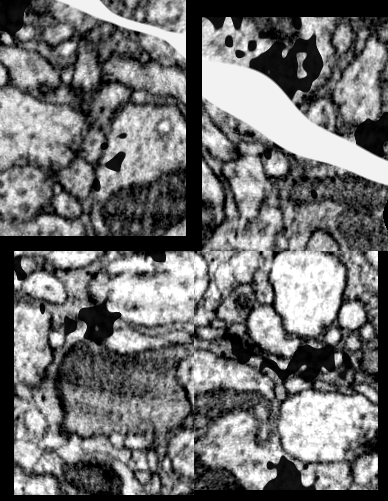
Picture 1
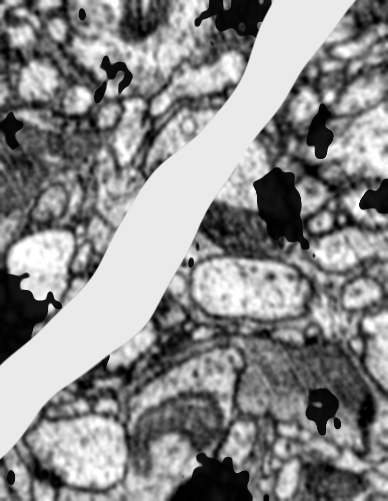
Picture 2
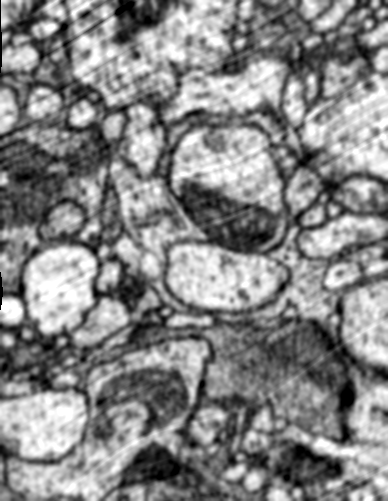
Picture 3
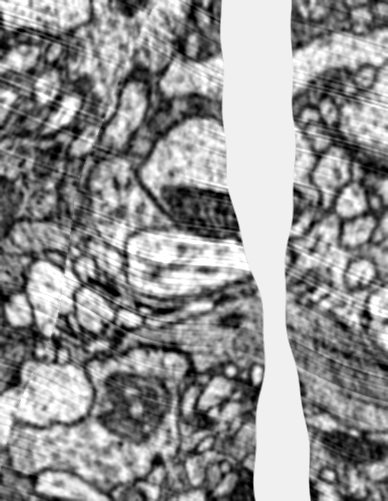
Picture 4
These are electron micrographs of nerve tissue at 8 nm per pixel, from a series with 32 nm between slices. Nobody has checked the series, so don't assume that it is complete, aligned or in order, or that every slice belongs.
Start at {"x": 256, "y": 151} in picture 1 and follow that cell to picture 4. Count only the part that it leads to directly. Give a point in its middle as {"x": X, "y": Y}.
{"x": 133, "y": 108}

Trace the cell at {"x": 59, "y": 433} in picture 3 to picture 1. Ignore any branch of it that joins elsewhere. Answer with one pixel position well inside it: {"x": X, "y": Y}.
{"x": 327, "y": 427}

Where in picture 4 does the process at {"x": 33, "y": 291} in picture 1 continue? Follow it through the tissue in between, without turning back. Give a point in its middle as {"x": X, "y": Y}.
{"x": 359, "y": 274}

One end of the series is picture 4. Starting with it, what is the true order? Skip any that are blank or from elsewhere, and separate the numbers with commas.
4, 3, 2, 1

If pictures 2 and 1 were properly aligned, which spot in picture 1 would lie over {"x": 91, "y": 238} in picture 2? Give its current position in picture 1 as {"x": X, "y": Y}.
{"x": 253, "y": 266}

